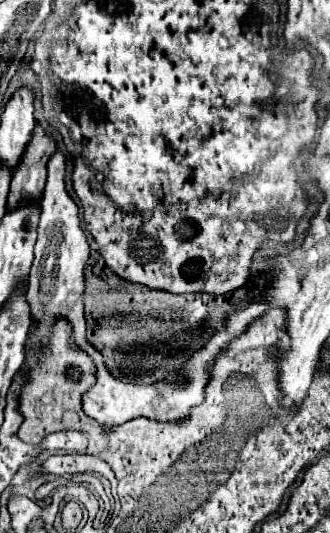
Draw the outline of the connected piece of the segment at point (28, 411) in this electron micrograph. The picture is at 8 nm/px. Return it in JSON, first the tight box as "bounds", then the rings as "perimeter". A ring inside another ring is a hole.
{"bounds":[17,315,97,441],"perimeter":[[[57,315],[49,329],[51,335],[43,341],[41,347],[35,347],[31,341],[37,335],[37,331],[39,331],[39,323],[31,319],[29,335],[25,341],[25,363],[29,371],[21,391],[23,423],[17,431],[17,437],[21,441],[25,441],[25,437],[45,437],[49,431],[57,431],[57,429],[73,429],[73,409],[81,409],[79,405],[83,403],[83,395],[97,381],[97,367],[85,351],[77,349],[69,319]],[[67,367],[77,367],[81,371],[81,381],[73,383],[65,379]]]}

